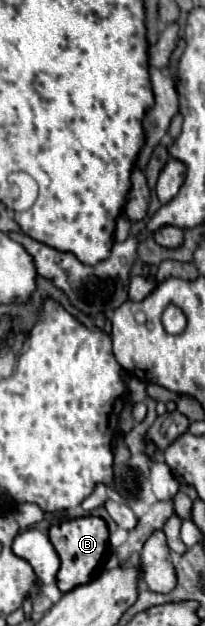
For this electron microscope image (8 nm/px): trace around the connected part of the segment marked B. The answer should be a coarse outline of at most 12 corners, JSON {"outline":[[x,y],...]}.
{"outline":[[104,519],[52,525],[62,593],[96,579],[110,559]]}

